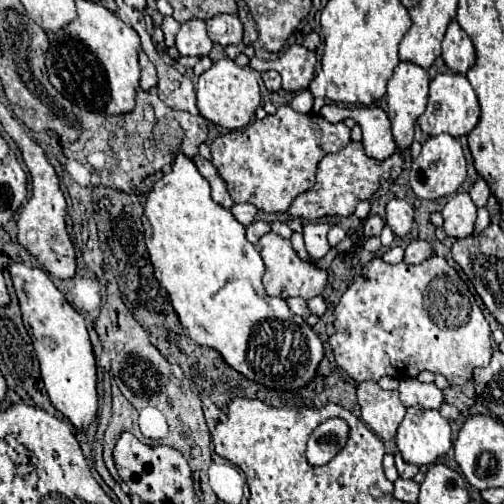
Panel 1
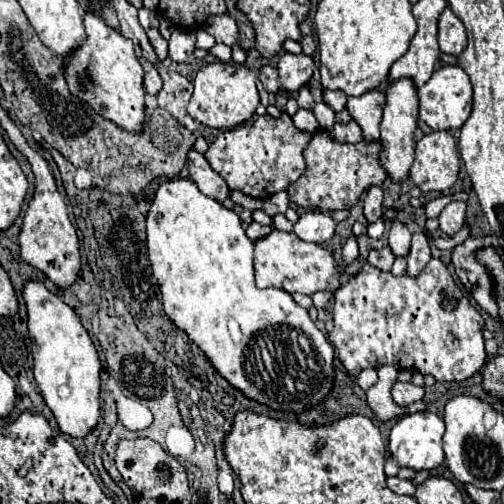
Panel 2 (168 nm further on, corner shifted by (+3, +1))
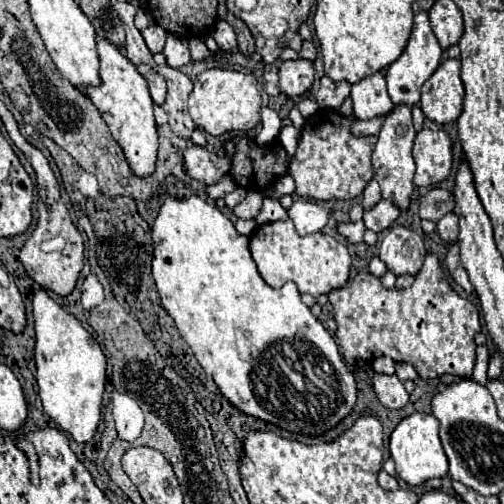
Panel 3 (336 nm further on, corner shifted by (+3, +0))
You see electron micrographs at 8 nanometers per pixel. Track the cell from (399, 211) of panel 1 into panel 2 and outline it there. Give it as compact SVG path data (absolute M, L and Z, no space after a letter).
M397 218L391 220L389 226L389 246L393 250L395 256L405 256L409 254L409 246L411 246L411 232L407 230L407 226L403 222L399 222Z

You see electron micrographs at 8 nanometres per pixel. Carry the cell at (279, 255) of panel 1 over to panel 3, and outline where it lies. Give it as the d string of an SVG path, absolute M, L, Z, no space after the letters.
M291 219L273 221L257 227L249 237L249 249L261 277L271 287L283 287L287 281L293 281L299 293L311 293L313 297L319 297L343 287L349 279L351 255L347 247L335 237L321 231L299 235Z

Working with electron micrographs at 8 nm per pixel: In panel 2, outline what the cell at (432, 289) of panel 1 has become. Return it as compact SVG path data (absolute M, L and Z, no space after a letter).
M431 258L429 264L417 276L393 276L391 272L377 270L375 266L363 264L361 272L351 278L345 286L335 292L333 320L335 332L327 334L333 344L335 334L335 354L351 376L359 376L365 368L381 368L385 364L395 366L397 370L411 370L421 374L431 374L437 382L463 382L475 376L485 360L485 340L483 340L483 316L471 306L463 296L449 270L439 258Z

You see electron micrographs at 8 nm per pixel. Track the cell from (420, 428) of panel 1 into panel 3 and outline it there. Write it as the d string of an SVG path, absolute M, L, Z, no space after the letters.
M413 413L413 415L405 417L391 433L389 447L391 447L391 457L395 461L395 467L397 467L397 477L403 479L411 487L421 485L433 477L441 479L449 471L447 457L445 457L441 441L439 441L439 423L433 415Z

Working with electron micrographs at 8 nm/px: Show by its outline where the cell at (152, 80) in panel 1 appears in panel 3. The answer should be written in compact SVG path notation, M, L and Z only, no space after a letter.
M139 65L137 69L139 69L139 73L147 79L149 89L151 89L151 97L153 97L155 105L163 105L165 95L167 95L167 83L165 83L165 79L163 79L163 77L153 69L153 67Z

